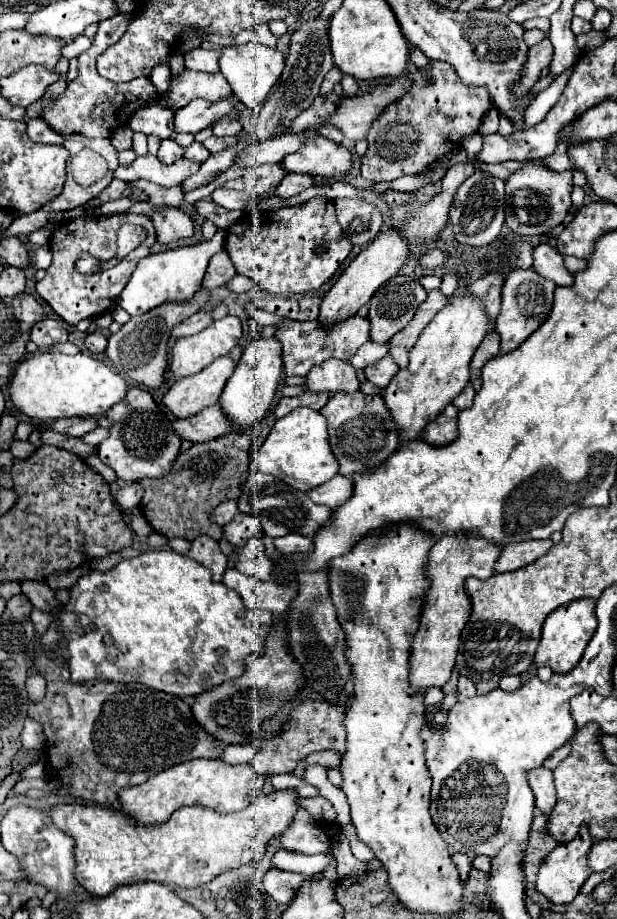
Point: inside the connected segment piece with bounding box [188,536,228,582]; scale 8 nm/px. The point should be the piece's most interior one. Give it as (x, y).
(204, 549)

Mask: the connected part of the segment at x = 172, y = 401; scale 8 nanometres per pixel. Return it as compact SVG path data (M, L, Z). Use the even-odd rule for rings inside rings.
M230 356L216 358L202 372L176 380L162 402L176 418L190 418L202 408L212 406L220 400L226 380L232 376L236 362Z

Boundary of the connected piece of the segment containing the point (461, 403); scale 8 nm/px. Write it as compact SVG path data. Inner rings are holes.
M468 382L468 384L466 384L466 388L464 388L456 398L454 398L454 402L452 402L452 404L456 404L460 410L470 408L470 406L472 406L472 400L474 400L474 394L476 394L476 392L474 392L472 384Z

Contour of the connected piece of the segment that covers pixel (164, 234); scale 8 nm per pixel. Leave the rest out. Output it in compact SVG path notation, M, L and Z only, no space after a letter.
M136 202L130 210L138 214L146 214L154 222L158 242L162 244L168 244L178 238L188 238L194 232L192 218L180 208L174 208L174 206L158 208L152 202Z

